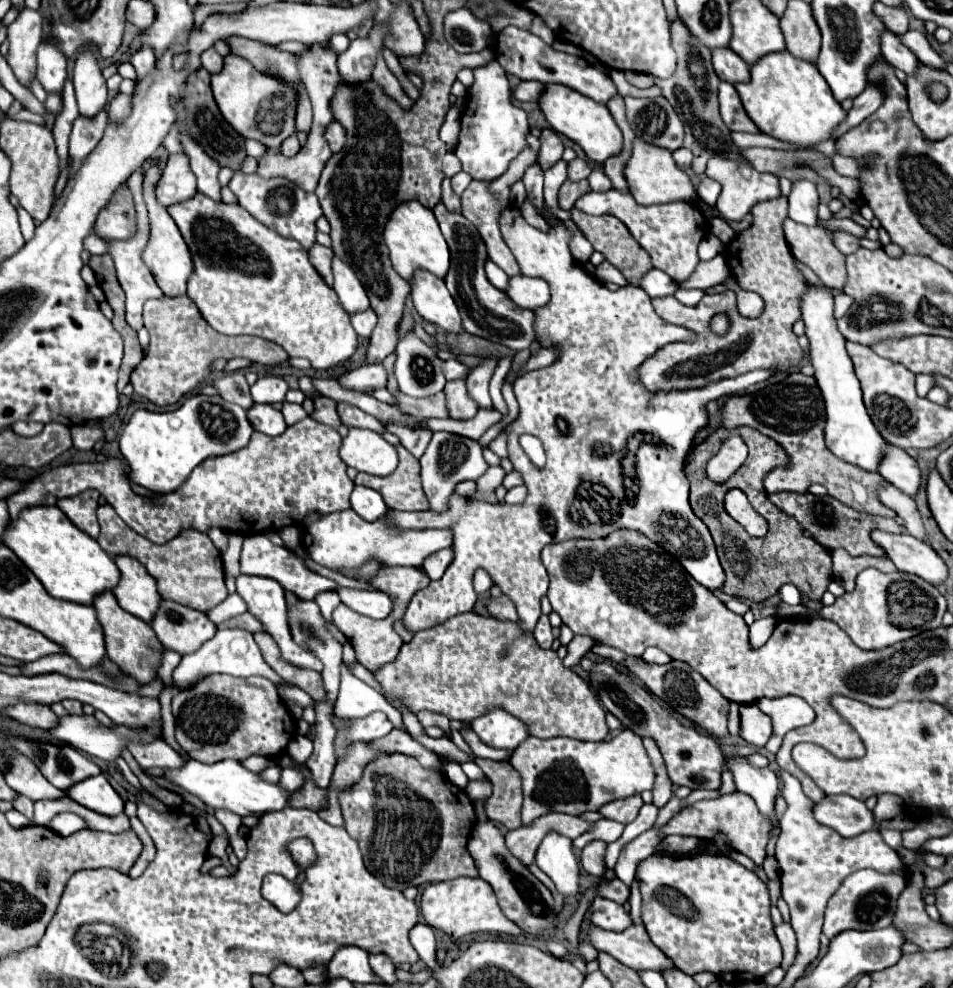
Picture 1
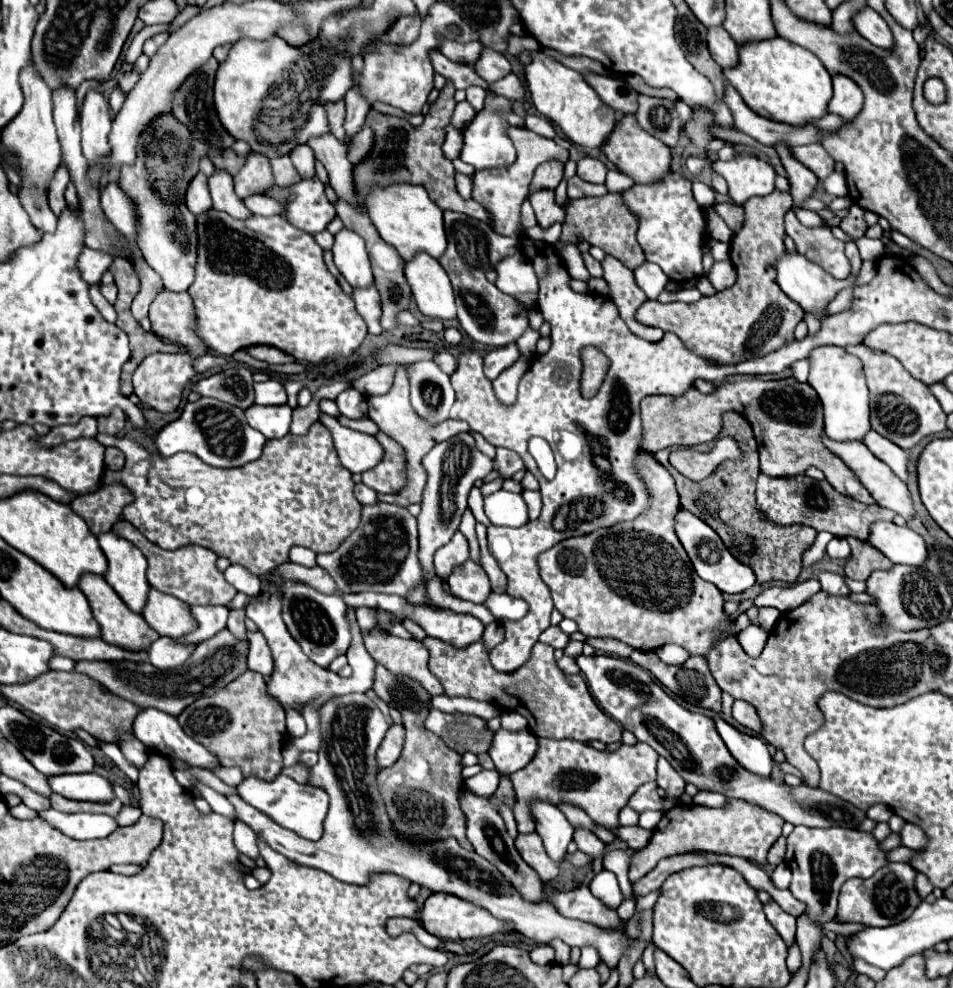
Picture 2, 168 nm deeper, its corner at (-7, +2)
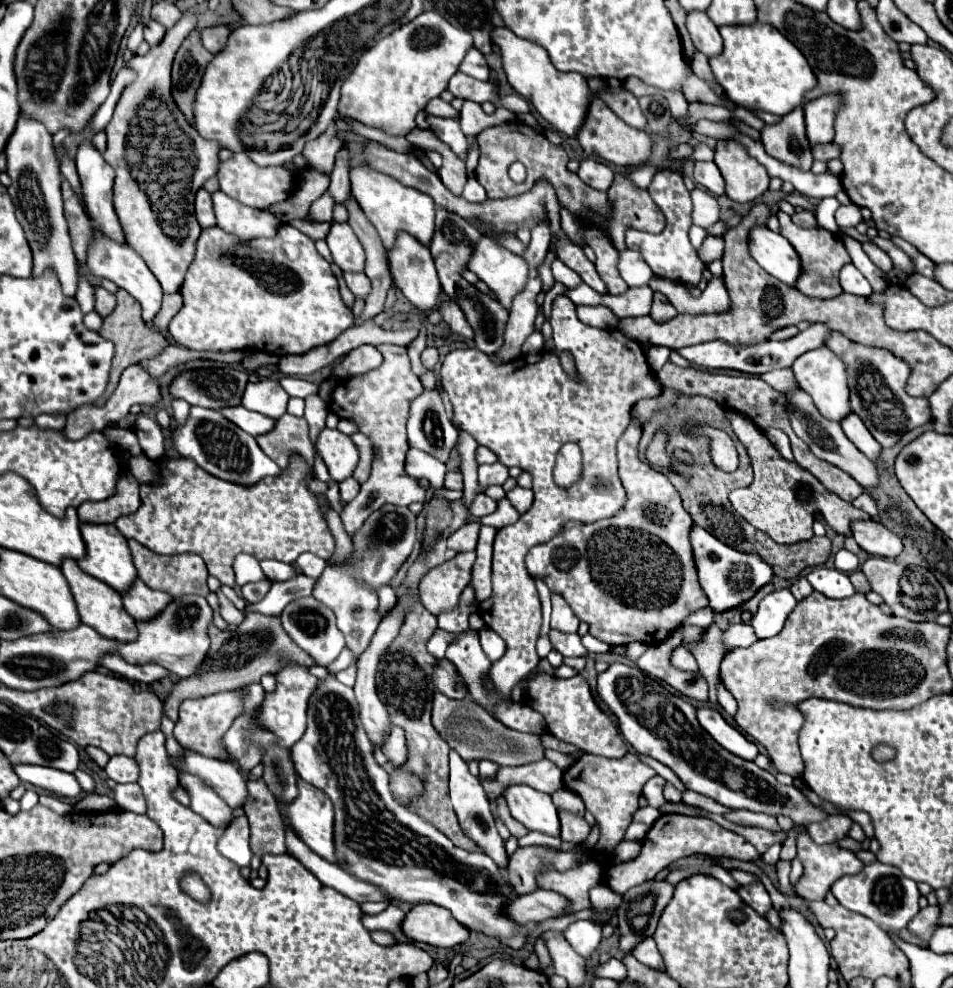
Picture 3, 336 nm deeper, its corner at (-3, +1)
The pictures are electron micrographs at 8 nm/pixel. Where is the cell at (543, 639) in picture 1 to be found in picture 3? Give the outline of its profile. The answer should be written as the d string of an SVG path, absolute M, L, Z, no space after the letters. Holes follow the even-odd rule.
M551 629L549 637L551 637L553 647L555 647L563 657L585 657L585 655L587 655L587 649L581 645L581 639L579 639L577 633L567 635L567 633L555 633L555 631Z

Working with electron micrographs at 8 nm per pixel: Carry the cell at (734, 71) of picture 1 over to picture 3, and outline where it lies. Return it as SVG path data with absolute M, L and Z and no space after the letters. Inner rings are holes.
M703 11L687 13L687 31L691 35L693 45L707 57L721 53L723 39L719 35L717 25L707 17L707 13Z

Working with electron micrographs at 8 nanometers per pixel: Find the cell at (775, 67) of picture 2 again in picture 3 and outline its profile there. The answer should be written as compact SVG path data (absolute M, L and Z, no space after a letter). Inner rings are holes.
M759 21L751 25L727 25L719 27L719 33L723 37L723 51L709 57L709 65L717 83L735 105L785 115L805 103L807 89L813 89L817 83L813 71L801 51L773 25Z

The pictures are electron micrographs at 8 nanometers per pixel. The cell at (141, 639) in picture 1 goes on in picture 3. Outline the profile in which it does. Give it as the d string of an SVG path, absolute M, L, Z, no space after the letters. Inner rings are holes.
M63 559L61 567L59 567L71 587L71 593L73 593L73 599L75 599L75 605L77 605L77 613L79 613L79 619L93 627L97 633L101 633L103 637L109 637L109 639L117 639L117 641L133 641L133 637L137 637L137 627L135 627L135 619L129 617L129 613L123 609L123 601L121 601L121 595L105 585L103 581L97 581L93 577L89 577L87 573L83 573L77 565L75 559Z

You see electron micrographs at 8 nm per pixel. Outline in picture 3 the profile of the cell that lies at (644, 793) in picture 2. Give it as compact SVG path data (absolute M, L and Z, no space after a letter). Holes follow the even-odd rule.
M655 775L655 777L649 779L649 781L645 783L645 787L643 787L643 795L647 797L649 805L655 807L655 809L659 809L661 805L665 805L665 799L663 799L663 785L665 785L665 783L667 783L667 781L665 781L663 777Z

